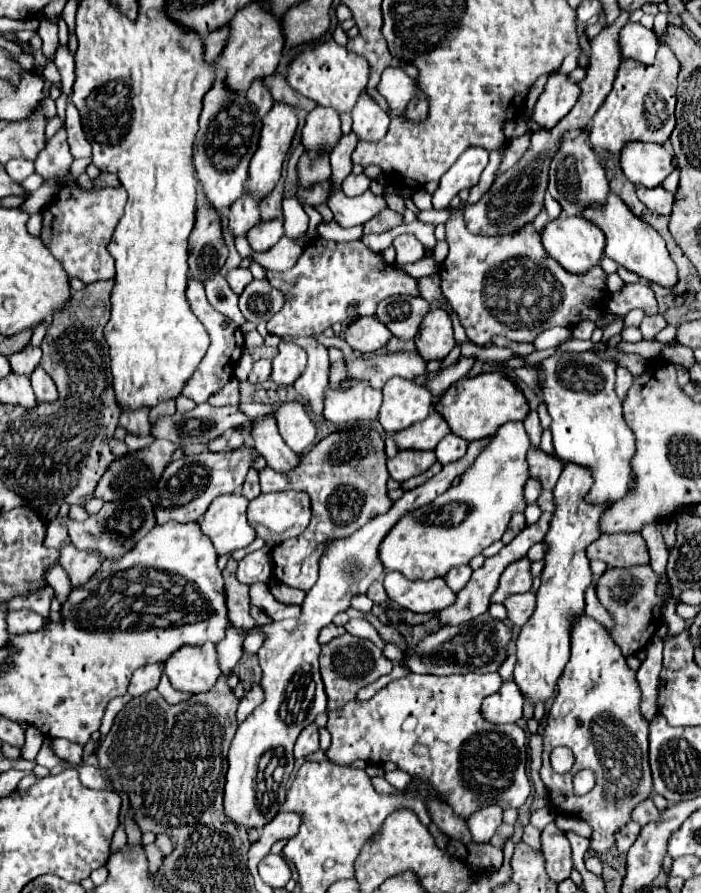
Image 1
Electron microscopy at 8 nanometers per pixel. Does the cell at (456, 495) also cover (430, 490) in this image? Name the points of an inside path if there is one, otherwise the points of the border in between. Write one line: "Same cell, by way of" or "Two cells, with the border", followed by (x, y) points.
Two cells, with the border (378, 550), (383, 538), (401, 519), (403, 514), (429, 504), (429, 502), (435, 500), (437, 496), (443, 494), (452, 486)

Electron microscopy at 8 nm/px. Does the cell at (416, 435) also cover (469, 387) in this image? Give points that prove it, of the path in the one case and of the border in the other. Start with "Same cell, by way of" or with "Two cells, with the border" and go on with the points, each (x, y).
Two cells, with the border (432, 411), (434, 413), (442, 415), (442, 417), (445, 419), (445, 422), (447, 422), (447, 424), (449, 425), (450, 433)

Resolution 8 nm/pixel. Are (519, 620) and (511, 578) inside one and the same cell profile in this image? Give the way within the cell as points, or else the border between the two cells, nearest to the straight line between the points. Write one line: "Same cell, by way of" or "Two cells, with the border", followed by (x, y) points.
Two cells, with the border (503, 604), (503, 602), (505, 602), (505, 600), (509, 596), (512, 596), (513, 594), (528, 592), (532, 590)

